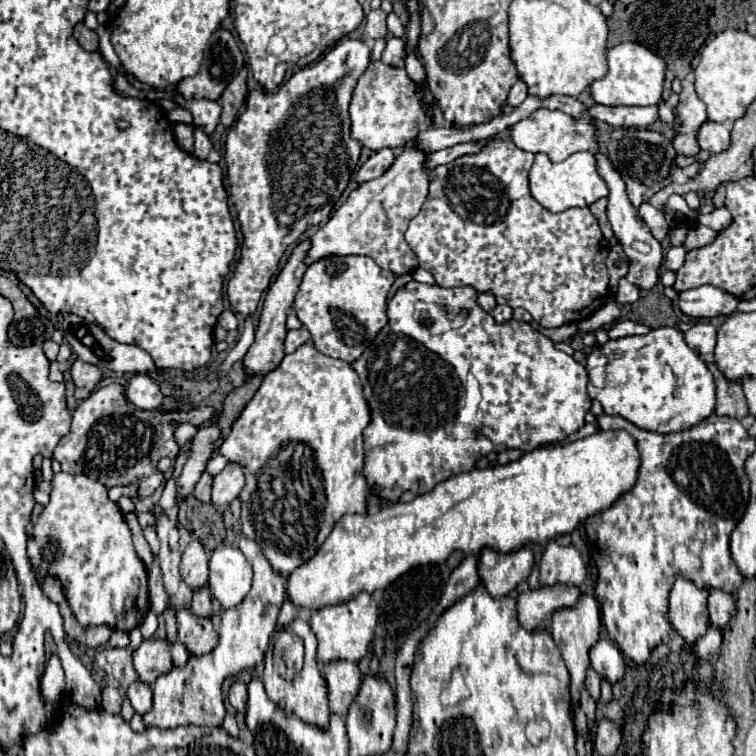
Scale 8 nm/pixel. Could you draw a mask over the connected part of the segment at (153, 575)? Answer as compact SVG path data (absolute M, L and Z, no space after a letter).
M152 562L148 568L148 592L150 611L160 615L166 609L168 595L166 595L164 585L162 585L162 575L160 575L160 567L157 562Z

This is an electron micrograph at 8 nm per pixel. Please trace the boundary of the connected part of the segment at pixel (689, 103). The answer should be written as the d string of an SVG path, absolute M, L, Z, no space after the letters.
M692 77L682 79L682 91L680 91L680 103L676 107L676 117L680 121L676 127L676 135L672 139L676 153L684 157L698 155L700 151L698 131L700 131L700 125L706 123L706 105L698 99Z

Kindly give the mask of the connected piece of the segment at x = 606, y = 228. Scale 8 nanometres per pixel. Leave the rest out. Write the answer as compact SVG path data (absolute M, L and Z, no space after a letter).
M602 197L602 199L598 199L598 201L594 201L592 205L590 205L590 211L592 211L592 215L598 219L598 223L600 223L600 229L602 229L602 233L604 233L604 237L606 237L606 241L610 241L612 245L616 243L614 241L614 233L612 233L612 227L608 225L608 219L606 219L606 199Z

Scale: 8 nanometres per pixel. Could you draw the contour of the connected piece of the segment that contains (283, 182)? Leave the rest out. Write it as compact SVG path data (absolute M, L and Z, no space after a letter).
M342 39L318 63L296 71L280 85L278 91L252 89L246 95L246 107L228 131L224 143L230 199L238 211L238 223L242 231L240 263L234 271L234 277L228 281L228 299L240 317L256 311L258 301L268 289L286 247L296 243L308 227L328 221L334 203L346 189L362 149L362 145L350 135L348 105L352 99L352 89L368 65L368 45L360 39Z

